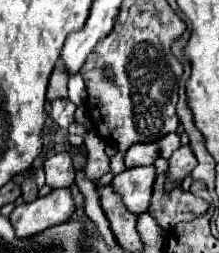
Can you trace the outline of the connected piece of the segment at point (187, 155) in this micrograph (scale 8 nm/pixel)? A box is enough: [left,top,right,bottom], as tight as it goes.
[167,145,197,179]

